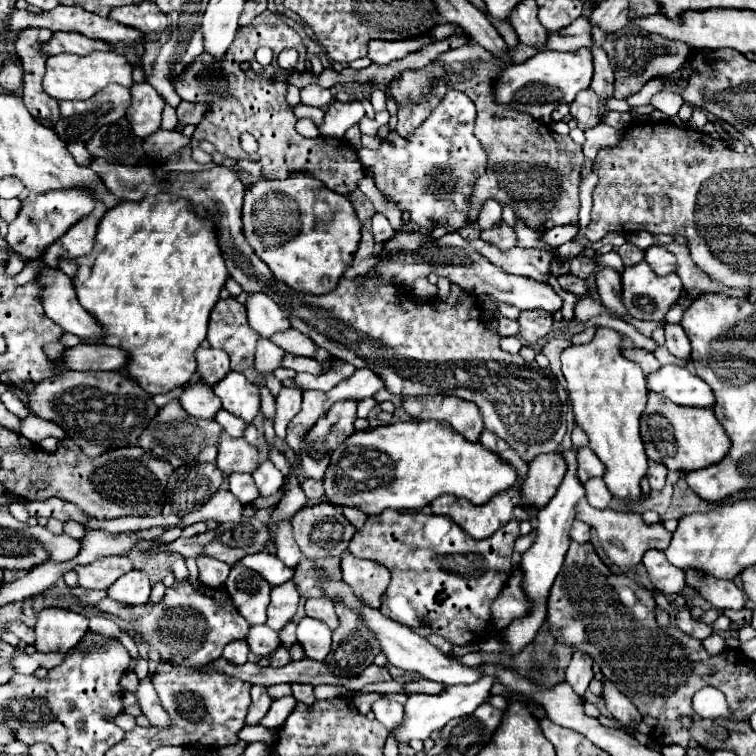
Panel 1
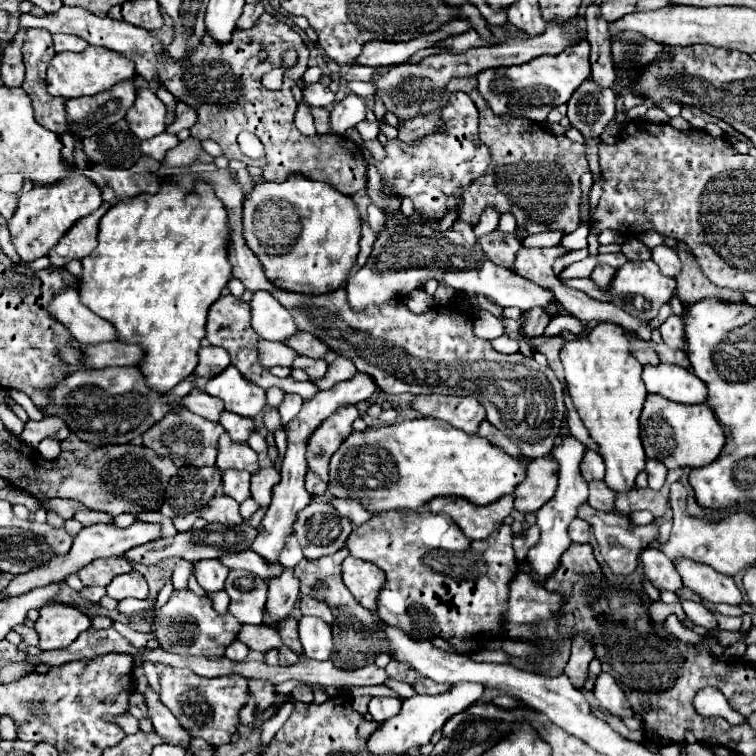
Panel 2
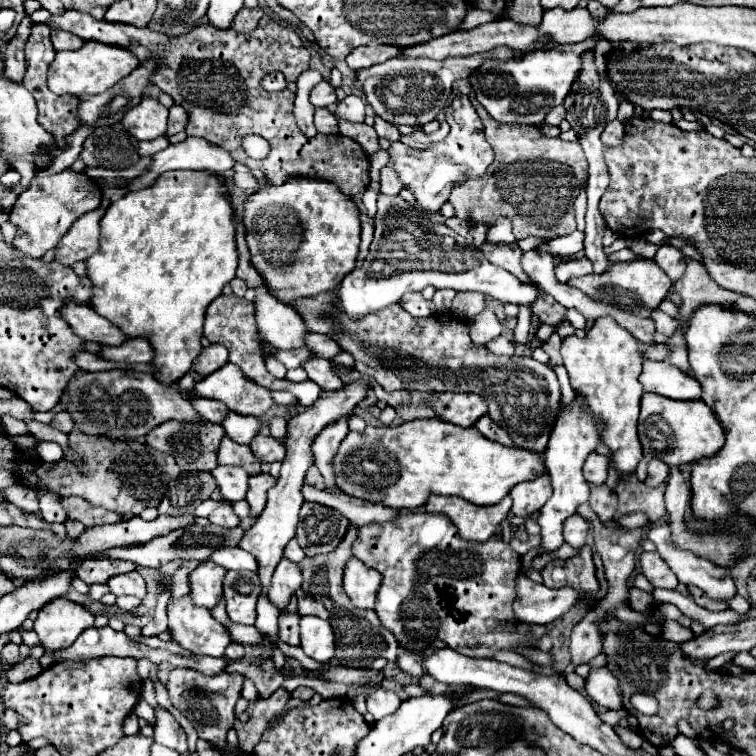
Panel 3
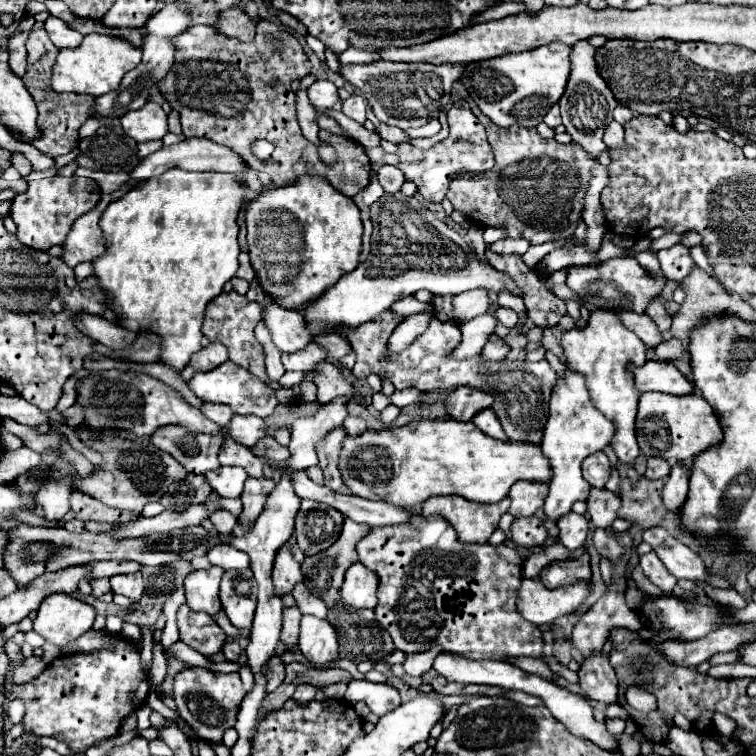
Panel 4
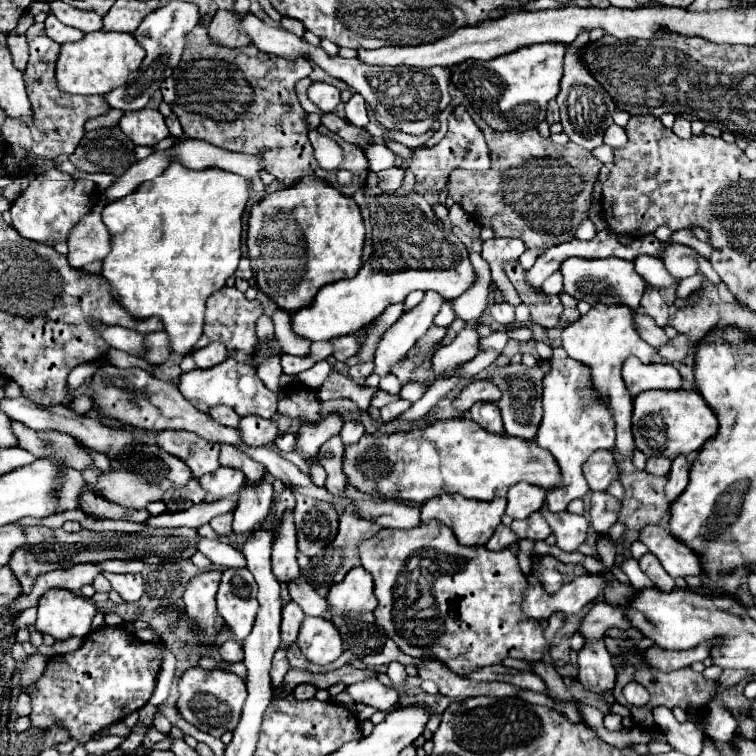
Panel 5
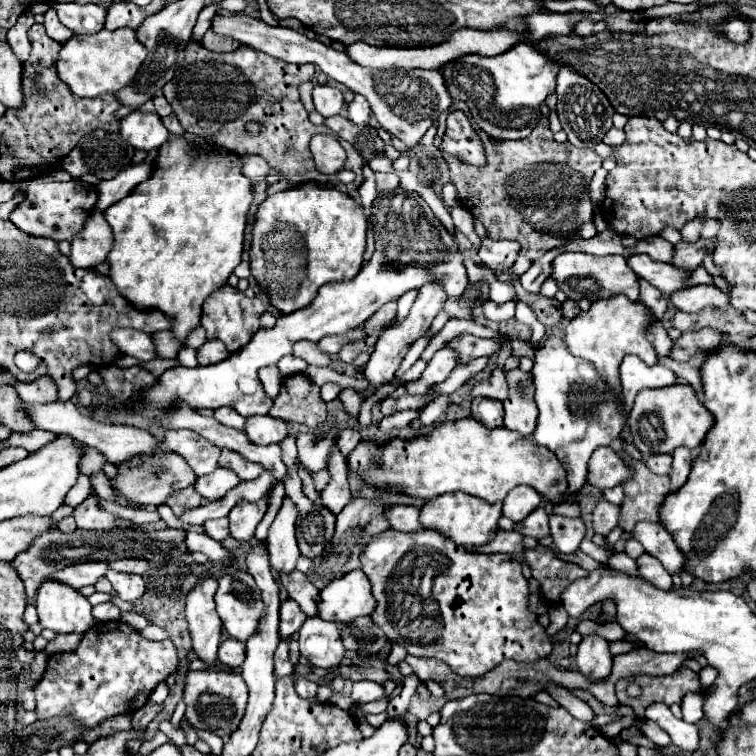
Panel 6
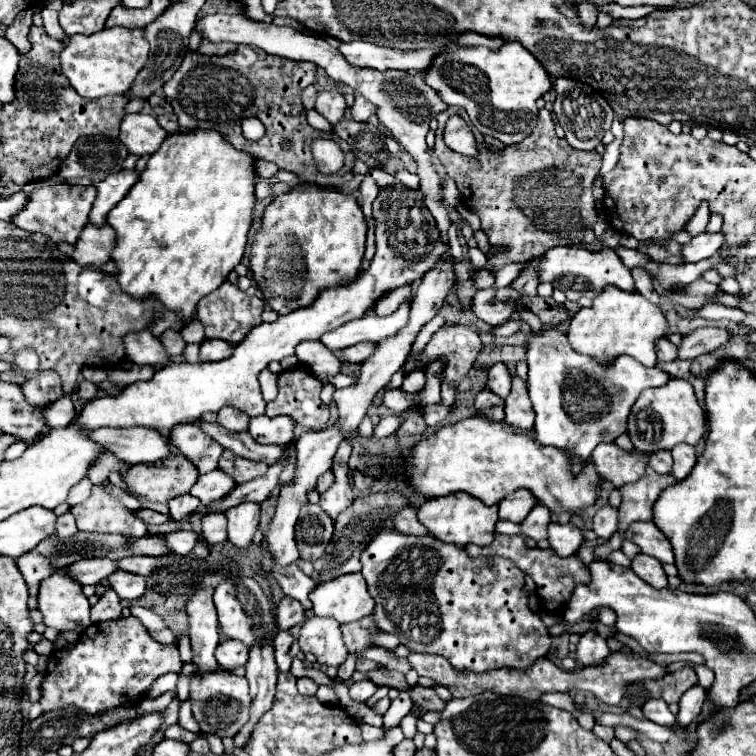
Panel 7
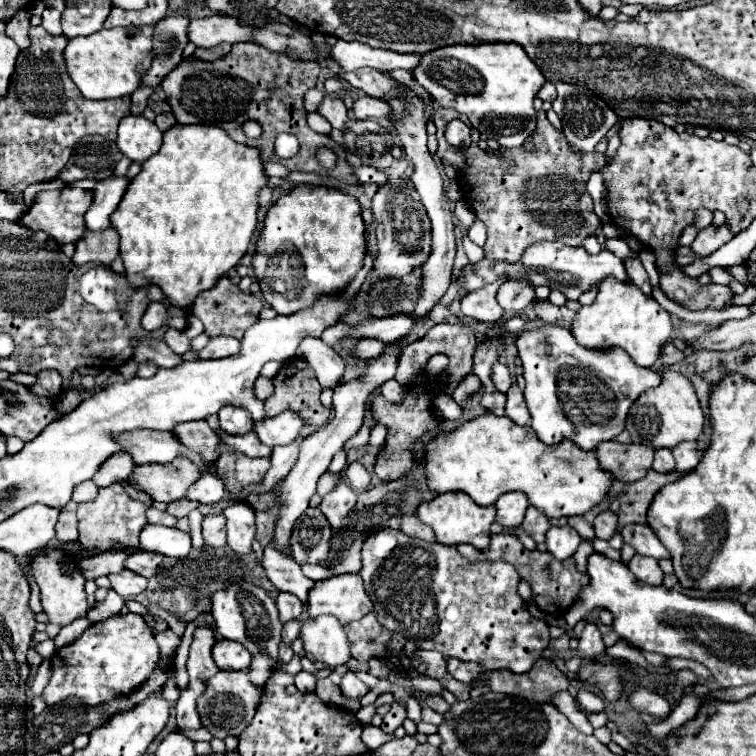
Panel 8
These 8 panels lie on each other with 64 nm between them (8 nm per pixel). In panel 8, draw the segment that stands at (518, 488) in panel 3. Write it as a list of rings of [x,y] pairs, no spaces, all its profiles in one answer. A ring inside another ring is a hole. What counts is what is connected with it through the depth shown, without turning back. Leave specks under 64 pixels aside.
[[[510,492],[498,498],[496,502],[496,522],[502,526],[520,526],[524,512],[528,510],[528,498],[524,492]]]

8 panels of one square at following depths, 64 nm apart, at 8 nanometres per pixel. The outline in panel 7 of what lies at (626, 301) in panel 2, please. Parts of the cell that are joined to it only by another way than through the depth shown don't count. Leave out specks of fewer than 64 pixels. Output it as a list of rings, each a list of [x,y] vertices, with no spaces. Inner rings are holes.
[[[558,246],[548,250],[544,256],[528,262],[530,266],[540,266],[540,280],[556,284],[558,290],[566,294],[570,300],[578,300],[584,294],[600,294],[606,286],[616,286],[624,292],[636,292],[632,272],[622,264],[620,256],[614,250],[604,252],[588,252],[574,246]]]

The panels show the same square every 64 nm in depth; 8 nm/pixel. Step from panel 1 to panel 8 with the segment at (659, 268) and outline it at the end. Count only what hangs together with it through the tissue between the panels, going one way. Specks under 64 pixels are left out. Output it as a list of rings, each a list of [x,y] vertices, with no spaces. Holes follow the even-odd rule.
[[[708,226],[698,232],[698,236],[690,244],[690,248],[692,248],[692,252],[698,252],[700,258],[704,258],[704,256],[710,256],[712,252],[716,252],[720,246],[724,246],[730,240],[732,240],[732,232],[728,230],[728,226],[720,226],[720,228]]]

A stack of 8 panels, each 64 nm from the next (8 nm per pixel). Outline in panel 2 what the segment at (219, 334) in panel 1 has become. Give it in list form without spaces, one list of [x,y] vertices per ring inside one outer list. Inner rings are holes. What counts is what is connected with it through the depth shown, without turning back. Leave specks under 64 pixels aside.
[[[220,296],[214,304],[212,304],[212,308],[210,308],[210,312],[208,312],[208,324],[206,324],[206,338],[208,338],[208,342],[212,344],[212,346],[220,346],[220,348],[224,348],[228,354],[230,354],[230,364],[234,366],[234,368],[238,368],[250,382],[254,382],[254,384],[258,384],[260,388],[264,388],[264,390],[268,390],[268,388],[272,388],[272,386],[278,386],[278,388],[282,388],[284,392],[294,392],[294,394],[300,394],[304,400],[308,400],[308,398],[312,398],[316,392],[318,392],[318,388],[312,384],[312,382],[296,382],[292,376],[288,376],[288,378],[276,378],[276,376],[272,376],[268,370],[264,370],[260,364],[258,364],[258,350],[256,350],[256,344],[258,344],[258,340],[260,340],[260,336],[252,330],[252,326],[250,326],[250,306],[246,304],[246,302],[242,302],[240,298],[236,298],[236,296]]]

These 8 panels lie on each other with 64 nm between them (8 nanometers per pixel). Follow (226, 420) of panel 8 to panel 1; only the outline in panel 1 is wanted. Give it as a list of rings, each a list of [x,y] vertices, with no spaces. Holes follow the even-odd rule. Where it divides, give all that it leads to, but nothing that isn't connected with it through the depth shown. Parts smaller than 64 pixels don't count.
[[[196,380],[184,386],[180,394],[180,404],[190,416],[196,416],[196,418],[214,418],[216,412],[222,408],[220,398],[202,380]]]

